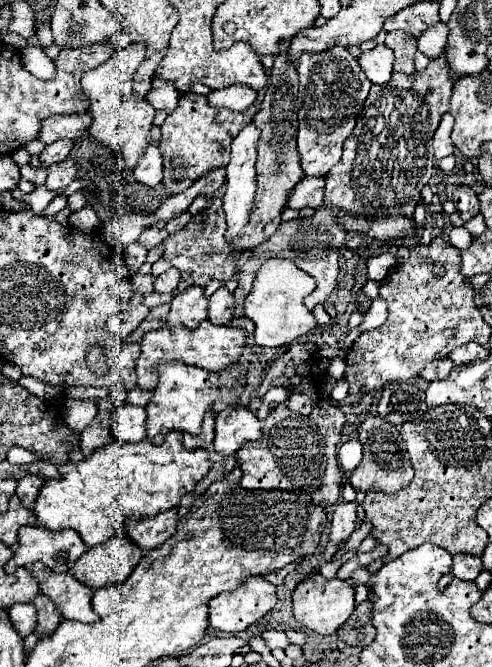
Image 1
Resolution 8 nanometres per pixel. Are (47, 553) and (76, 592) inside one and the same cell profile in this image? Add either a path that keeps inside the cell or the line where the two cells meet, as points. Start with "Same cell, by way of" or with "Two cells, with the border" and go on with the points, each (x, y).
Two cells, with the border (29, 567), (30, 565), (33, 565), (35, 562), (39, 561), (40, 563), (45, 564), (45, 566), (48, 566), (53, 572), (71, 572)

